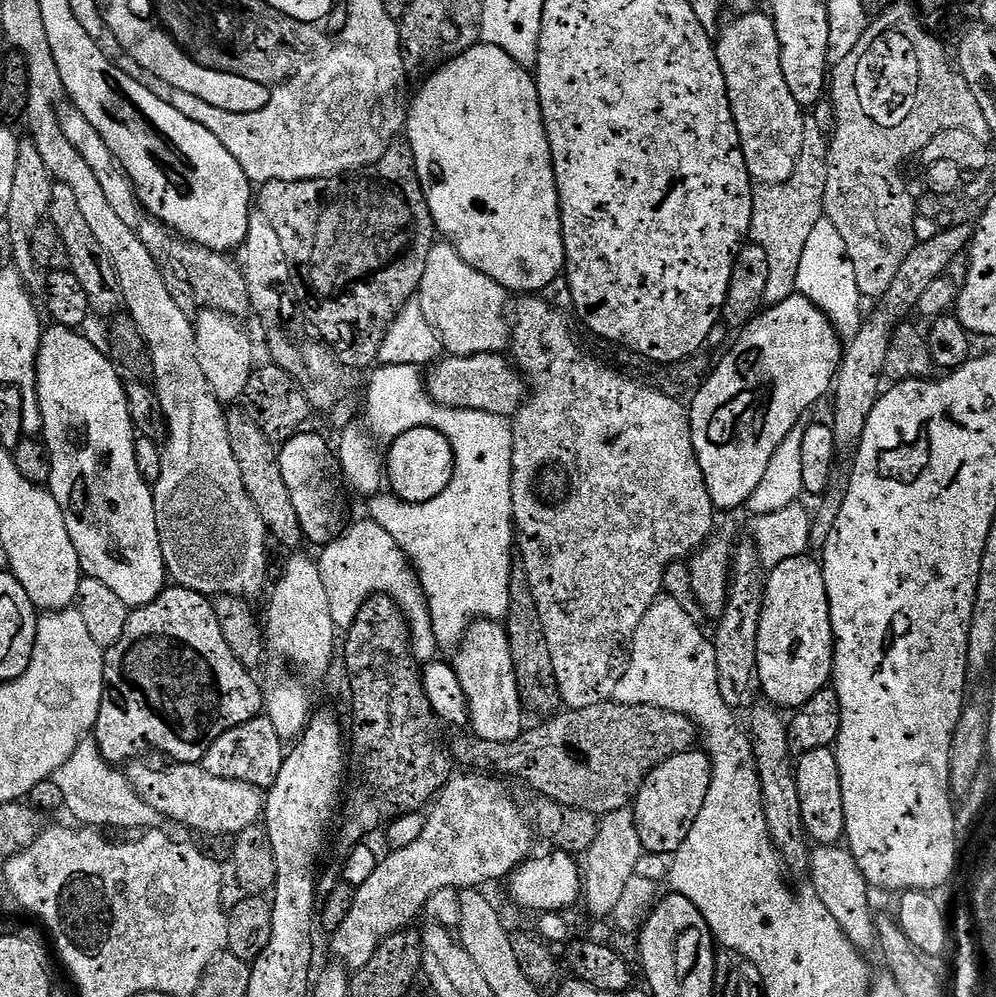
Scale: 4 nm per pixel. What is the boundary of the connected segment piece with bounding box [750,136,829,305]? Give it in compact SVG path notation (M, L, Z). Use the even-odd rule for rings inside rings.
M820 136L805 139L802 154L794 174L785 184L759 187L752 197L751 243L756 244L768 259L768 281L765 301L780 304L796 292L795 276L806 247L806 240L815 224L824 216L824 191L828 177L829 141ZM797 200L800 205L795 204ZM797 216L800 220L795 220Z

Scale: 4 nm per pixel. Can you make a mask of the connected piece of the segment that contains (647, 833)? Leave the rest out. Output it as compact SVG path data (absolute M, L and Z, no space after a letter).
M704 750L671 756L645 778L634 801L637 830L645 853L664 858L679 850L702 810L711 785L712 757Z

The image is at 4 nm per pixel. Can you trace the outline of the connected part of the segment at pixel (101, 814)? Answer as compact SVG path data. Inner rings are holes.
M85 738L77 746L75 754L57 772L60 773L60 785L55 791L64 799L69 814L84 823L81 825L92 830L117 828L120 832L136 832L132 834L140 834L145 830L152 834L165 831L165 816L154 810L132 789L123 771L105 761L91 739ZM143 828L148 829L143 830Z

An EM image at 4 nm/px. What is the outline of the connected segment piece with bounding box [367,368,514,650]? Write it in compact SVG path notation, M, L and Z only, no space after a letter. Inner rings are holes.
M396 368L396 370L384 370L378 372L372 384L372 392L370 392L370 420L376 426L376 436L379 442L386 444L388 440L395 442L398 437L418 428L434 428L441 432L443 436L450 442L452 453L456 459L456 469L452 471L452 481L450 486L446 486L446 490L438 498L434 498L428 504L418 504L415 506L396 506L400 508L391 508L388 504L372 504L368 508L367 515L382 526L387 534L394 538L401 551L407 556L411 567L415 569L415 579L419 581L419 586L423 592L425 602L428 604L430 622L433 626L433 632L441 649L456 650L461 644L462 639L467 635L468 629L477 621L483 621L487 618L489 621L503 621L508 615L508 609L511 607L514 595L514 587L512 588L512 532L514 536L514 517L512 514L512 425L503 416L495 416L489 412L474 412L468 408L444 408L438 404L434 404L428 395L427 385L421 371L406 370L406 368Z

